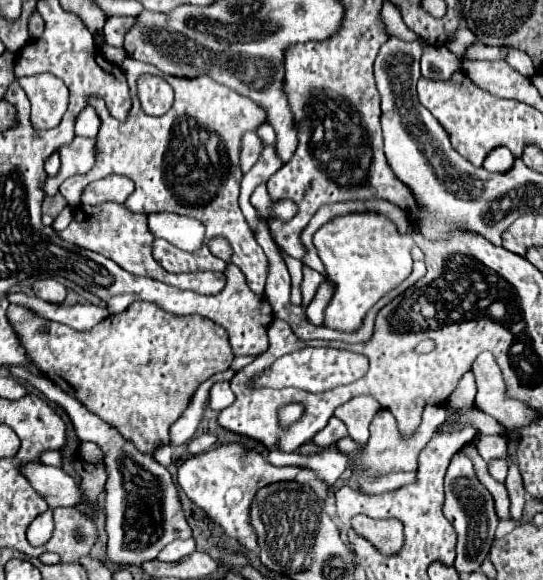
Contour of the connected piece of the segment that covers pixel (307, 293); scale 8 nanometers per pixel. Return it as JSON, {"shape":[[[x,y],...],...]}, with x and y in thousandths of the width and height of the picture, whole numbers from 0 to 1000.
{"shape":[[[558,459],[558,483],[554,490],[554,503],[556,503],[556,534],[560,538],[564,536],[564,528],[573,521],[575,514],[578,512],[578,507],[582,505],[582,500],[586,498],[586,493],[593,490],[600,483],[597,476],[593,476],[584,467],[565,460]]]}

